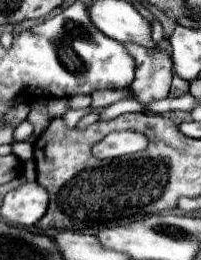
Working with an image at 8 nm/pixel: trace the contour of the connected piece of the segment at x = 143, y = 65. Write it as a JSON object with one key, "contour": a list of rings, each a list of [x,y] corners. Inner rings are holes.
{"contour":[[[127,45],[127,51],[137,61],[135,81],[129,87],[135,99],[141,103],[165,99],[169,95],[173,77],[173,61],[169,53],[161,47],[143,49],[141,45]]]}

